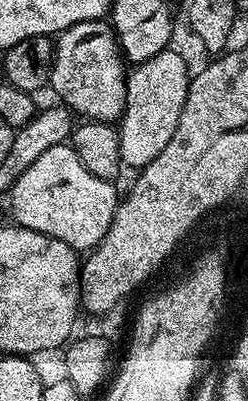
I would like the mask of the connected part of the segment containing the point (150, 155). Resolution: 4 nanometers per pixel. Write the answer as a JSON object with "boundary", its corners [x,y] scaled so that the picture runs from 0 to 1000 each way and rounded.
{"boundary":[[[673,122],[629,132],[629,142],[597,142],[597,152],[552,160],[508,190],[508,259],[472,319],[484,392],[512,419],[569,421],[629,401],[661,362],[694,352],[694,332],[710,332],[710,302],[726,302],[726,272],[742,272],[758,242],[774,175],[746,142],[702,125]]]}

